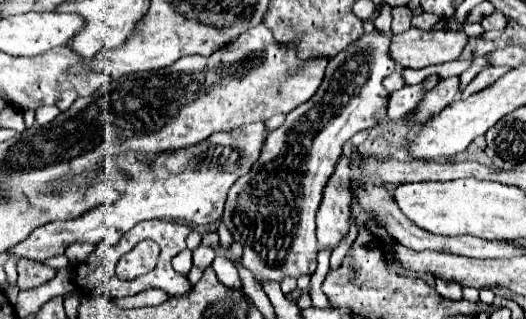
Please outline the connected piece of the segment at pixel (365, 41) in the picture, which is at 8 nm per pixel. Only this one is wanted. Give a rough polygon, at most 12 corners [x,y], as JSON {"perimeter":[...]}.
{"perimeter":[[374,30],[268,134],[222,222],[256,284],[316,272],[346,140],[386,116]]}

